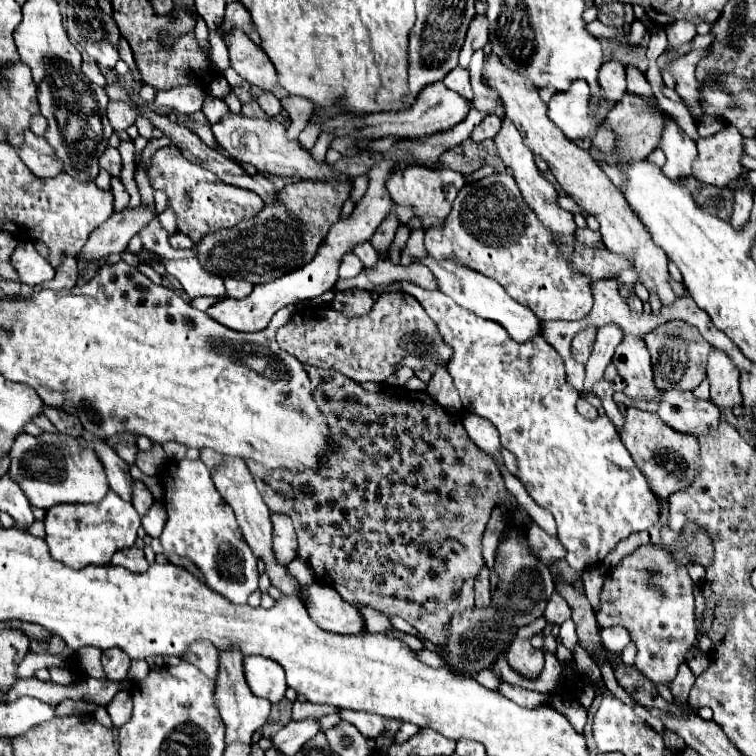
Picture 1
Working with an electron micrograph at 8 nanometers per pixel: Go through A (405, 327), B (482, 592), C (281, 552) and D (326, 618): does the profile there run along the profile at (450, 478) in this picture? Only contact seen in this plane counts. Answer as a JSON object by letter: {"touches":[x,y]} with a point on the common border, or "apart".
{"A":{"touches":[334,370]},"B":{"touches":[473,584]},"C":{"touches":[293,527]},"D":{"touches":[338,592]}}

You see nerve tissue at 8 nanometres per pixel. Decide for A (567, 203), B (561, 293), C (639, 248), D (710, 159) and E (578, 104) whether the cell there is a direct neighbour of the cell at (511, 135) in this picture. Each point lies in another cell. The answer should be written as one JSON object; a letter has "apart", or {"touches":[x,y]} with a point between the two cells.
{"A":{"touches":[562,207]},"B":{"touches":[541,221]},"C":{"touches":[521,135]},"D":"apart","E":"apart"}

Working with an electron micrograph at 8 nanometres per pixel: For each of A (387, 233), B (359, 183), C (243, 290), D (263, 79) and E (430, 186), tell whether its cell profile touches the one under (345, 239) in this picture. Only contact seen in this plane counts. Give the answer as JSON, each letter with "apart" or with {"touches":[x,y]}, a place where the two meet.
{"A":{"touches":[377,228]},"B":{"touches":[366,189]},"C":{"touches":[241,298]},"D":"apart","E":{"touches":[389,178]}}

